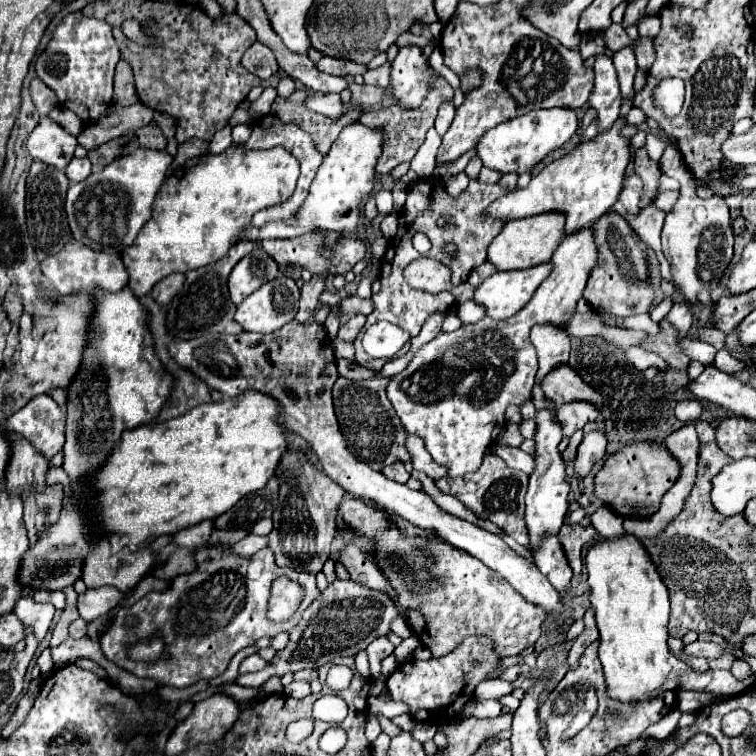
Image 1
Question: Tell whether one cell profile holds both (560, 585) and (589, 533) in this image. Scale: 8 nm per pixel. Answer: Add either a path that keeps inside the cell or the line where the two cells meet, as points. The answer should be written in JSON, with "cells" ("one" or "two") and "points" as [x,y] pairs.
{"cells":"two","points":[[558,536],[559,540],[561,541],[561,546],[563,547],[565,553],[565,558],[568,560],[570,569],[572,569],[573,571],[573,576]]}

